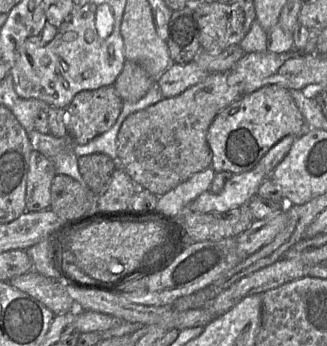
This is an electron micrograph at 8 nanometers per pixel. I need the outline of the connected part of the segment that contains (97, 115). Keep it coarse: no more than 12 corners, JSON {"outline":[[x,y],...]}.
{"outline":[[113,85],[77,93],[65,108],[68,137],[87,144],[116,123]]}

